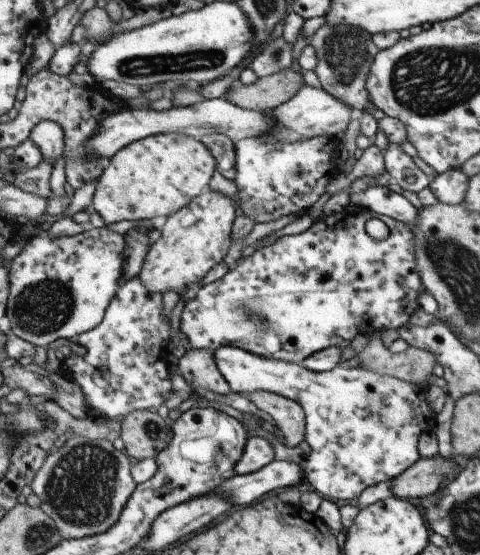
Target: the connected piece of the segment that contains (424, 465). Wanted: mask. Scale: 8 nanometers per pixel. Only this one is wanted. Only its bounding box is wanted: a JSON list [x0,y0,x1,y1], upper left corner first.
[392,454,458,499]

